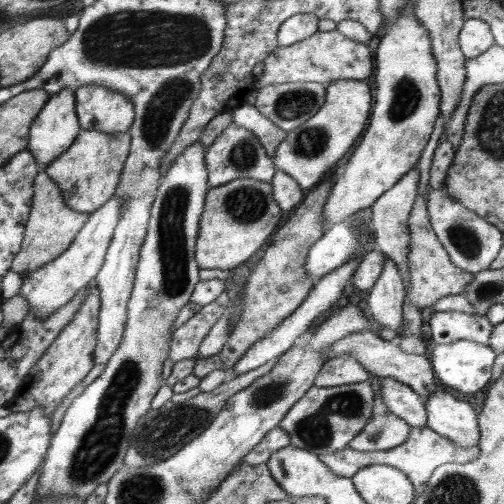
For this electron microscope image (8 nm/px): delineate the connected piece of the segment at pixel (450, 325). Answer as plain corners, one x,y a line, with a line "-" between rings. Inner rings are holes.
436,311
428,320
435,344
450,344
457,340
471,340
489,345
493,325
486,316
465,314
457,311

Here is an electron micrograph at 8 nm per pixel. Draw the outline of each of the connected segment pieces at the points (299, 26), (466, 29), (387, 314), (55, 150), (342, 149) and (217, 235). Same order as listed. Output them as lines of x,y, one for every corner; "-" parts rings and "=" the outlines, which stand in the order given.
300,13
287,18
277,32
279,45
289,47
301,40
310,38
319,31
318,23
319,18
312,13
=
466,18
460,29
458,44
466,59
482,54
495,44
490,25
477,18
=
390,257
384,259
382,272
369,291
366,312
370,312
372,319
386,329
398,331
402,325
407,292
396,263
=
71,88
63,90
60,94
53,95
43,112
35,120
35,124
32,125
31,144
28,149
36,155
41,171
60,158
62,154
67,153
83,133
78,102
79,97
76,90
=
335,80
325,84
325,87
325,104
312,118
287,133
273,158
277,170
289,174
300,189
310,190
327,177
331,168
362,134
372,108
372,94
367,80
=
240,178
227,185
211,187
196,246
201,269
233,270
244,264
274,234
282,210
273,200
271,183

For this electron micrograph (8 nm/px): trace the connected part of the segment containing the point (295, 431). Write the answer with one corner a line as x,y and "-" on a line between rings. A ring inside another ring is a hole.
366,380
330,388
320,388
314,384
288,410
279,426
289,434
290,445
312,451
312,454
321,457
348,447
347,444
370,420
374,401
374,391

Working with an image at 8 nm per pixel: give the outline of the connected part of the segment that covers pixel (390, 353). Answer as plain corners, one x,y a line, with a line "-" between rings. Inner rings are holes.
363,331
349,334
338,340
325,350
323,357
330,360
339,354
347,354
356,357
356,360
368,371
375,376
391,376
404,384
407,384
418,396
426,399
440,387
435,377
431,361
422,354
408,354
402,350
396,341
386,342
382,337
371,331

